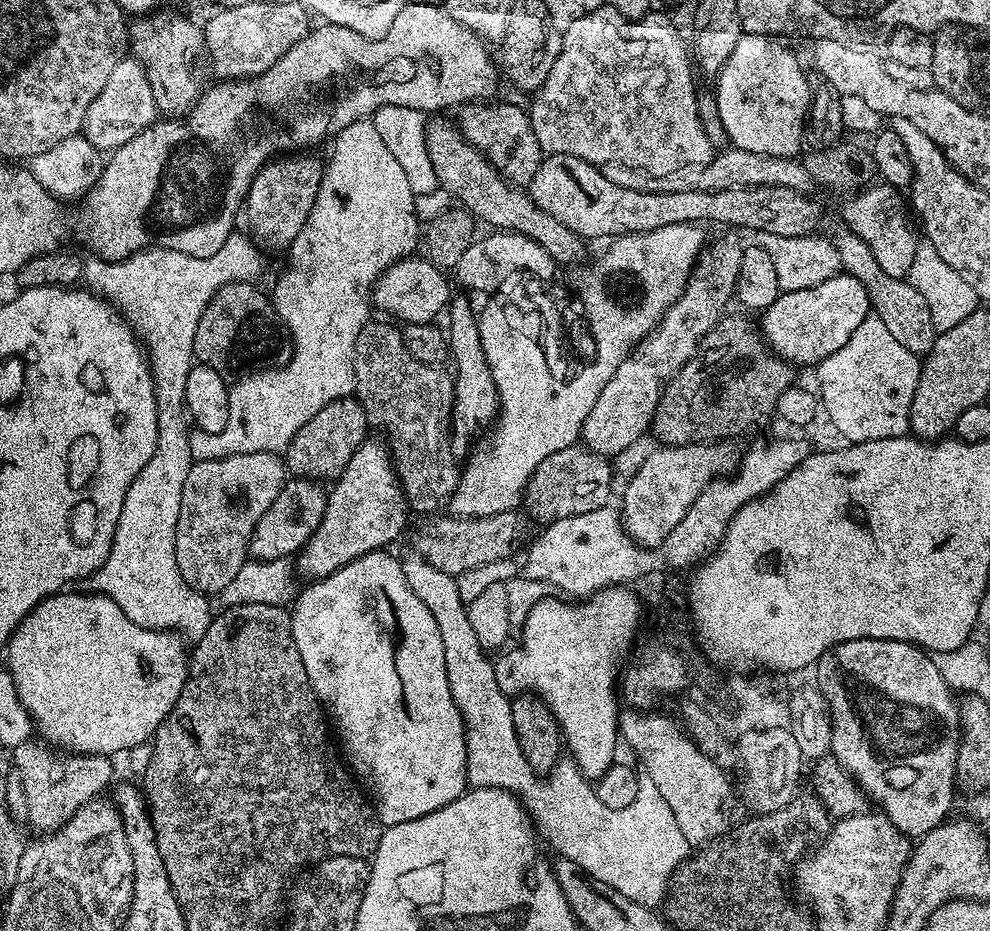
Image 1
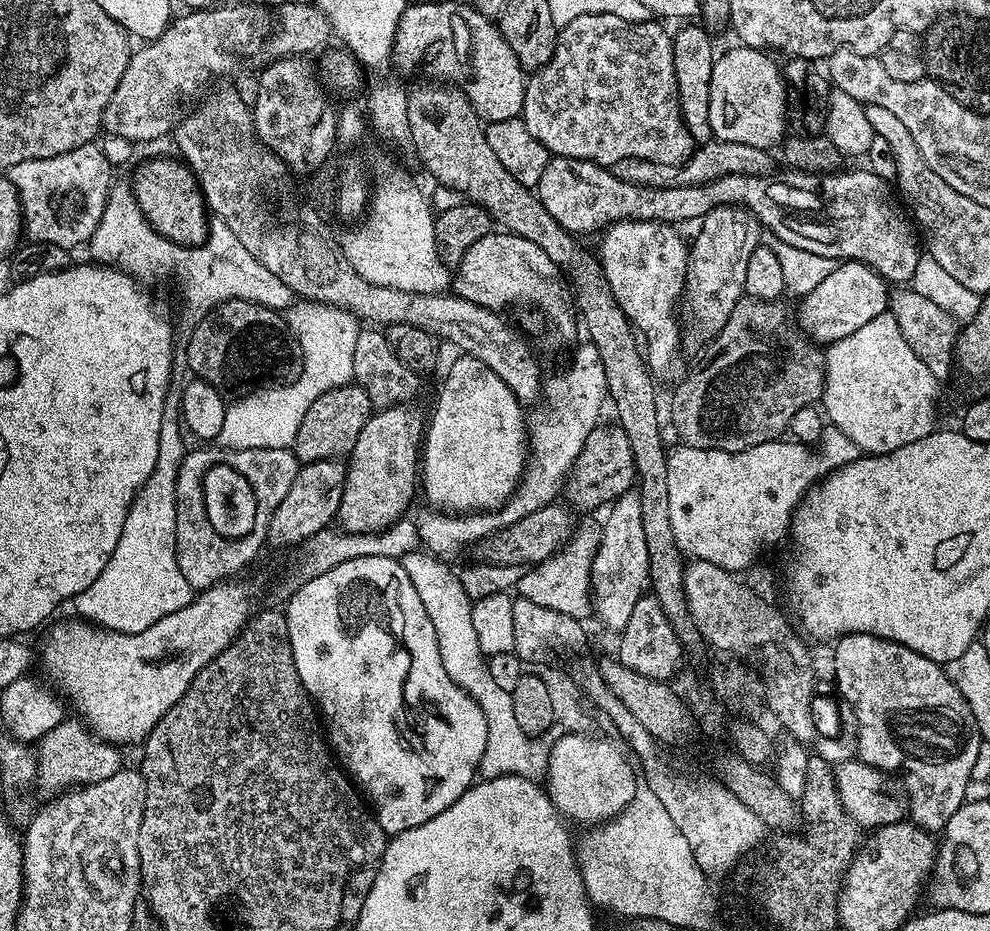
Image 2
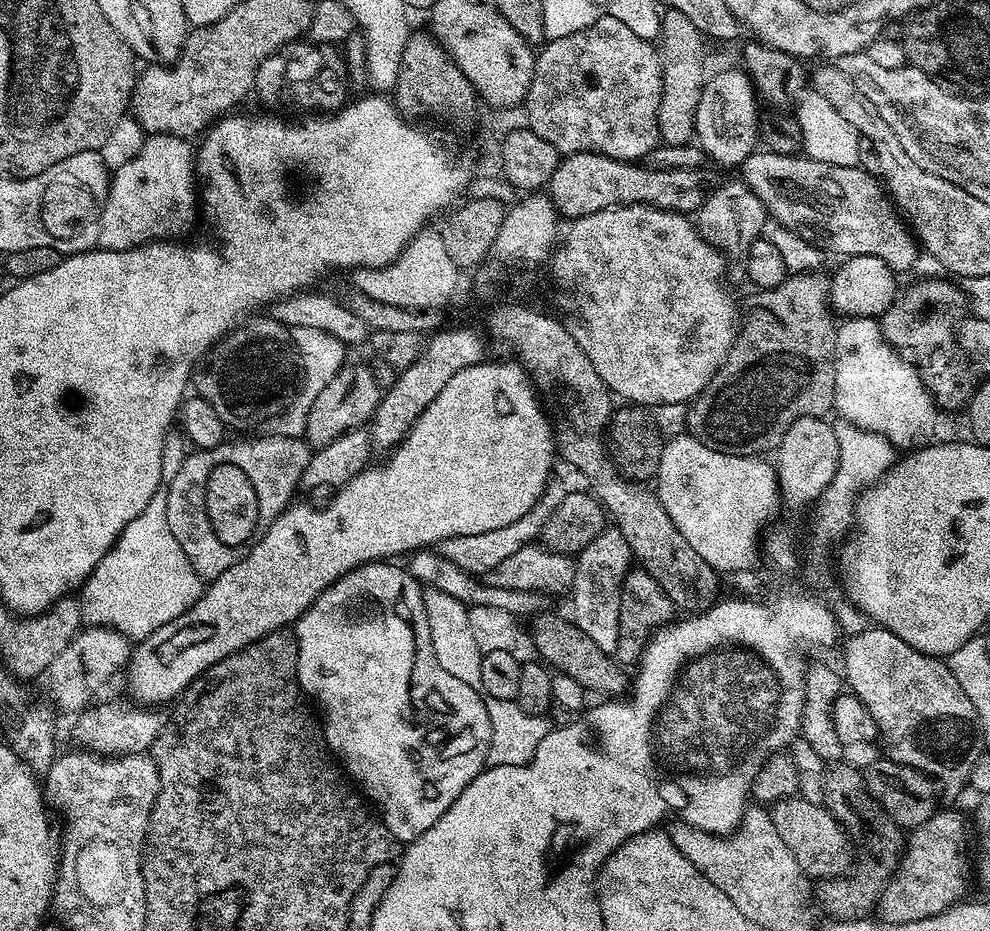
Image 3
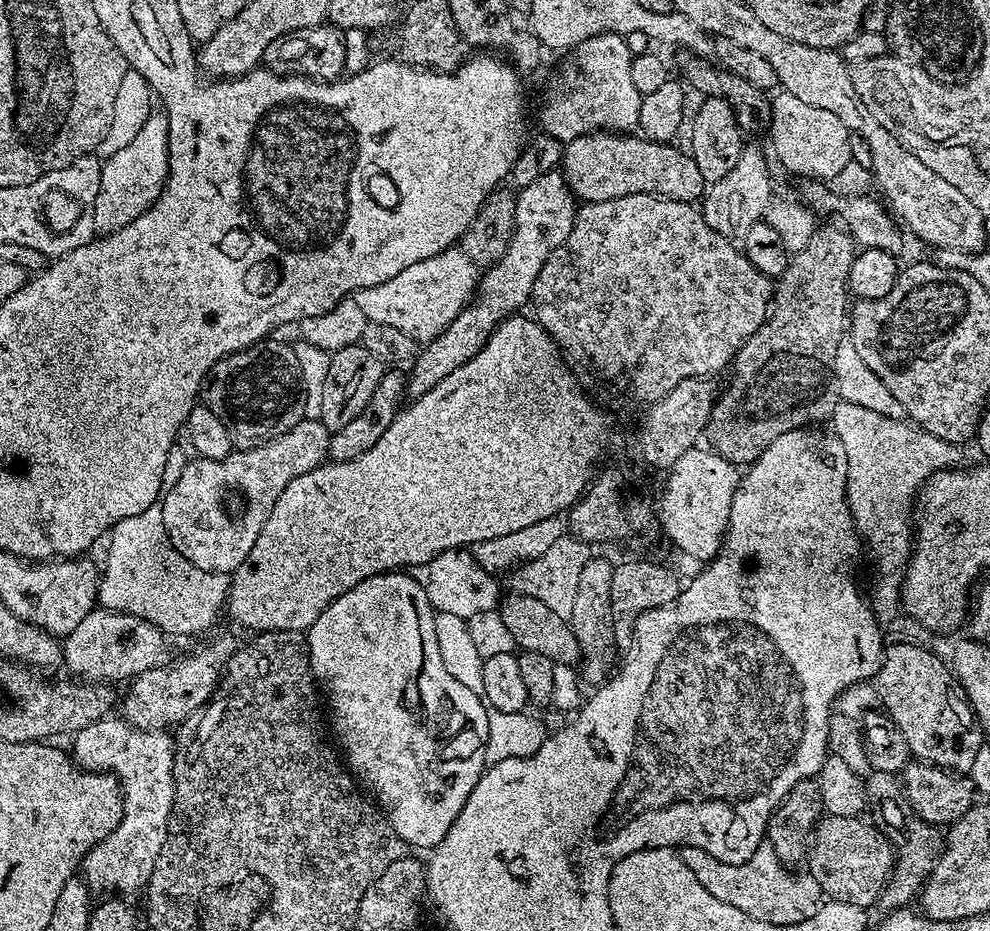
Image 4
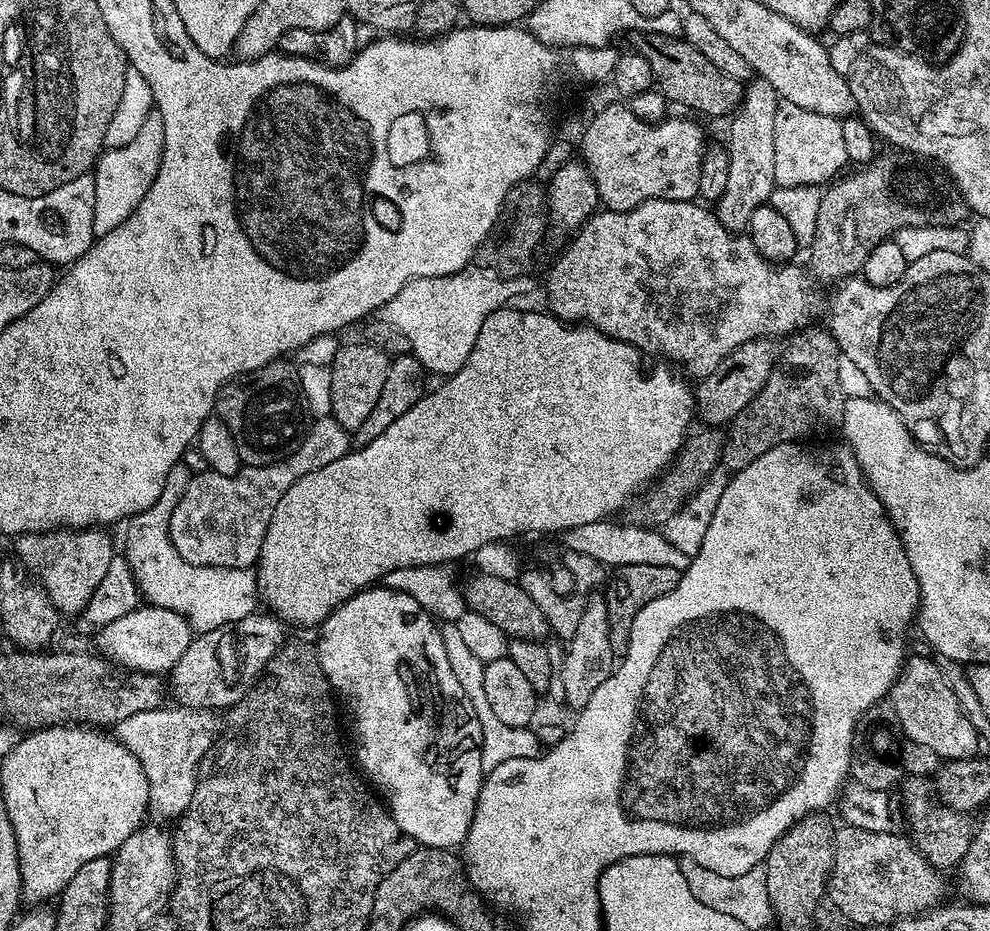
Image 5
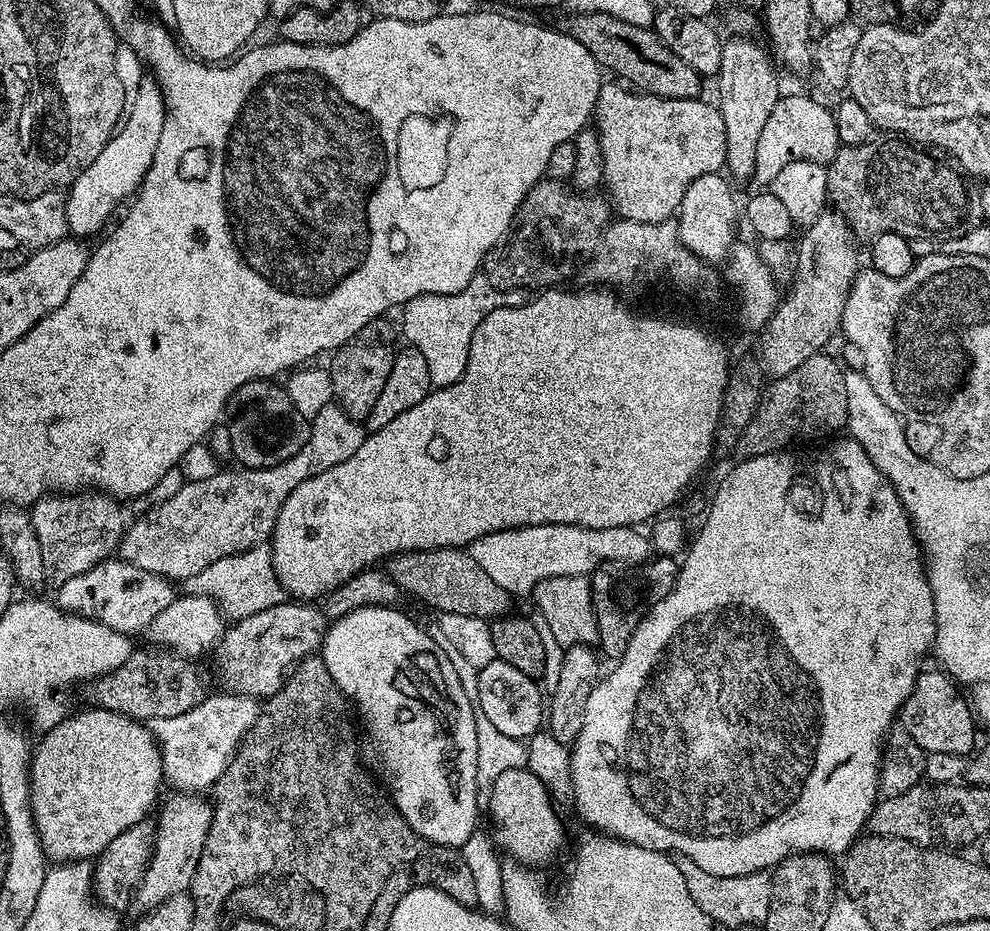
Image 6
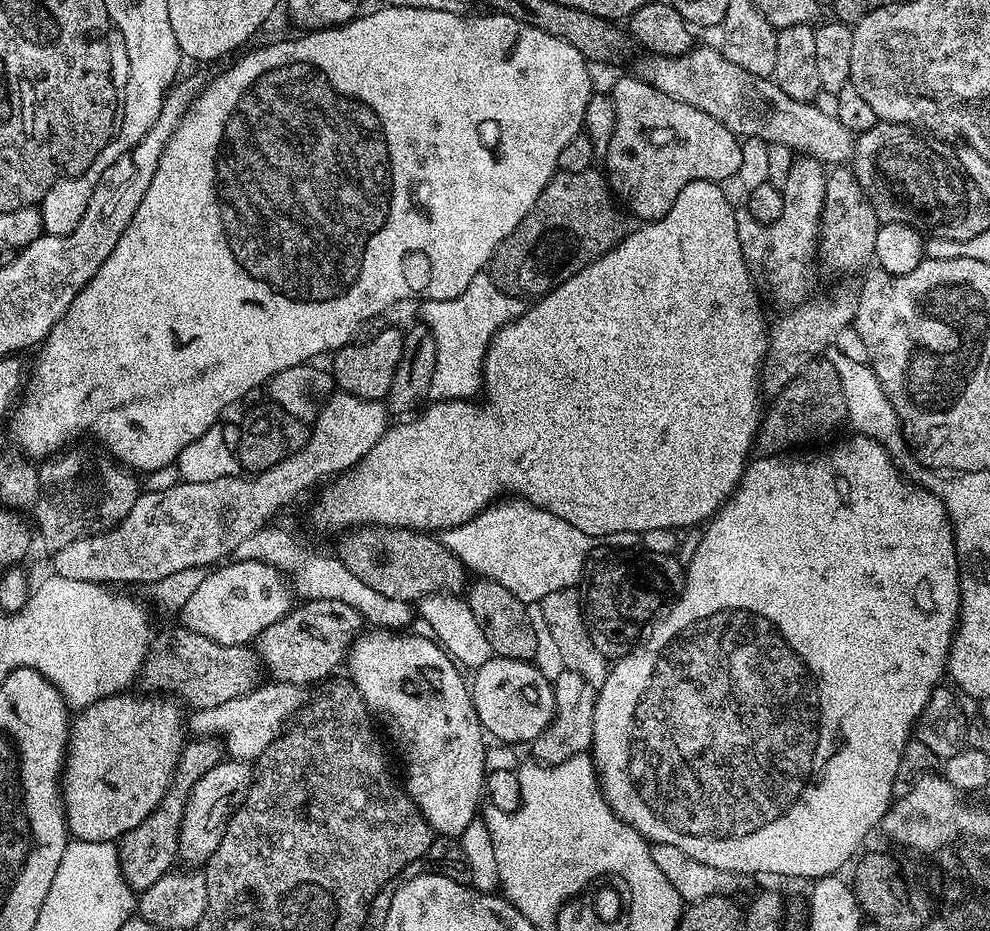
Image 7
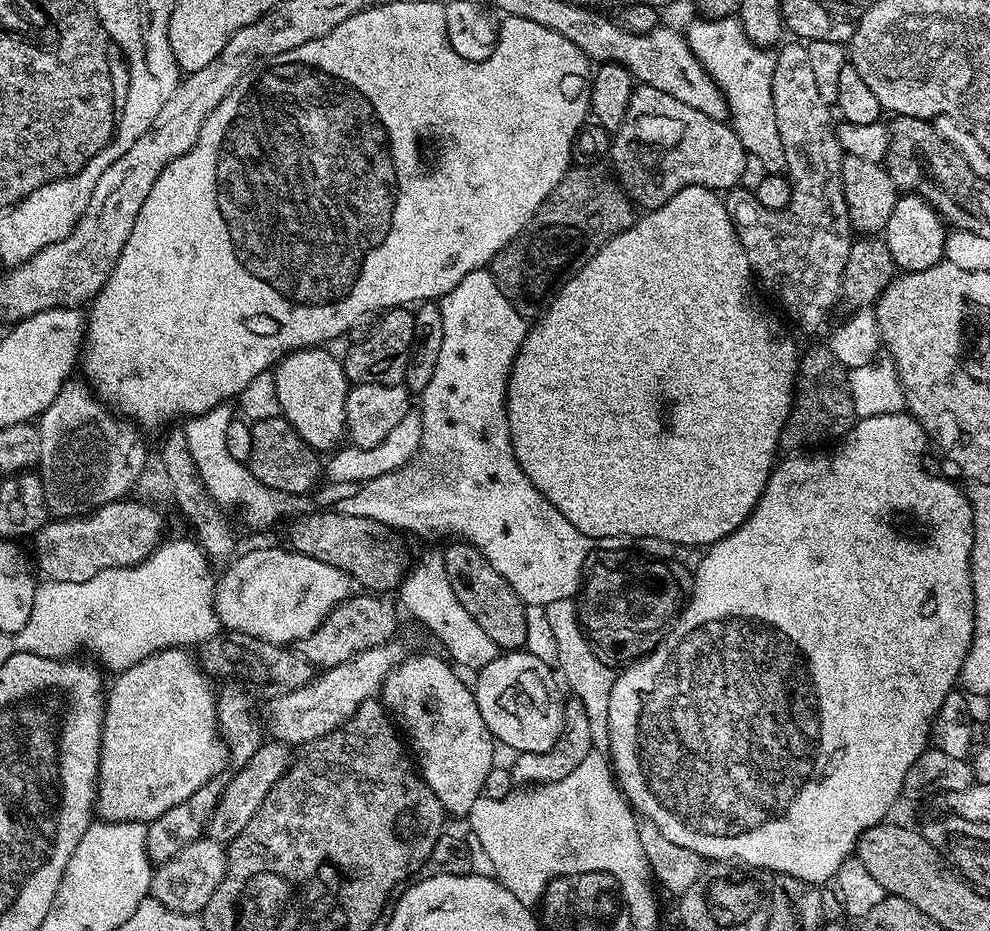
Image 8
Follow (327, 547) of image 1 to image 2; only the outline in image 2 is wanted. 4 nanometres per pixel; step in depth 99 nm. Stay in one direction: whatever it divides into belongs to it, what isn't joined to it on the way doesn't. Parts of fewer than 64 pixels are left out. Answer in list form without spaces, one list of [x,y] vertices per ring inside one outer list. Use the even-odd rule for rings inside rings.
[[[416,402],[373,411],[346,460],[348,473],[338,513],[338,524],[343,531],[382,532],[405,519],[404,511],[418,496],[418,465],[425,431],[426,412]]]

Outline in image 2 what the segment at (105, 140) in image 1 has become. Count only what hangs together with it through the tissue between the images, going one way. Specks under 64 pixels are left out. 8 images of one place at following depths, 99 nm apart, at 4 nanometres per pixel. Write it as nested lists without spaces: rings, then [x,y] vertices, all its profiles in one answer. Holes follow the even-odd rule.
[[[228,4],[183,14],[173,19],[159,39],[133,51],[126,74],[104,111],[107,135],[133,142],[167,137],[181,119],[180,103],[194,99],[215,76],[230,75],[243,56],[263,49],[273,27],[267,10],[256,4]]]

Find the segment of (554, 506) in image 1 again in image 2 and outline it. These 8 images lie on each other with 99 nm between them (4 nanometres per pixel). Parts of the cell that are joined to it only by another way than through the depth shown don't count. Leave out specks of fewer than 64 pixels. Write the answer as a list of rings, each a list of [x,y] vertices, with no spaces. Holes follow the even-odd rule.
[[[604,422],[592,431],[590,438],[586,438],[582,454],[578,454],[575,466],[568,472],[562,492],[565,497],[568,495],[567,503],[573,509],[600,508],[603,504],[611,505],[620,496],[633,491],[637,480],[635,454],[630,446],[630,438],[615,423]]]

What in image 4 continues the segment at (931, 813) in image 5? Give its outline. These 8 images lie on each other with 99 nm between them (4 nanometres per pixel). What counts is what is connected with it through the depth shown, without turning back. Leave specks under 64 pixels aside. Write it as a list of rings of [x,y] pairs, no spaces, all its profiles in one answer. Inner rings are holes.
[[[880,774],[873,775],[870,780],[870,804],[876,807],[876,820],[881,832],[888,837],[889,841],[904,840],[904,845],[898,848],[898,855],[894,860],[892,875],[884,891],[880,894],[879,907],[884,907],[885,913],[899,912],[907,909],[908,904],[917,899],[918,893],[924,887],[924,881],[932,873],[932,867],[936,864],[936,857],[942,851],[942,836],[933,825],[921,820],[911,807],[903,799],[896,797],[892,788],[884,788],[885,777]]]

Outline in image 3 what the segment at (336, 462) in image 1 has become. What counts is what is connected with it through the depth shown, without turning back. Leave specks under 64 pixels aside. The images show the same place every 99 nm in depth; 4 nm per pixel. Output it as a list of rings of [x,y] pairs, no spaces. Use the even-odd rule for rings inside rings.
[[[345,363],[339,372],[327,382],[326,388],[318,394],[308,409],[308,421],[304,424],[303,439],[309,445],[323,446],[334,442],[342,434],[367,425],[371,421],[376,407],[380,405],[382,387],[376,376],[364,364]]]

